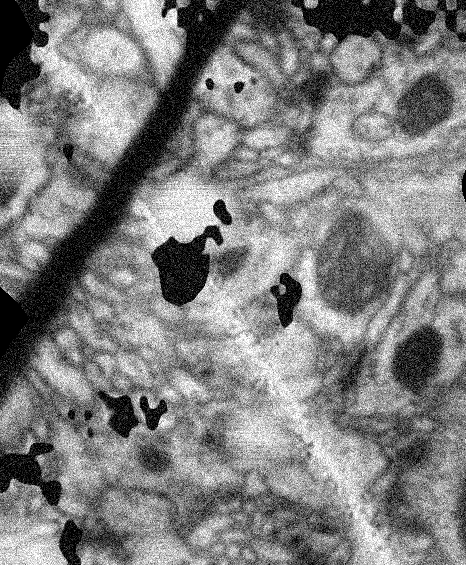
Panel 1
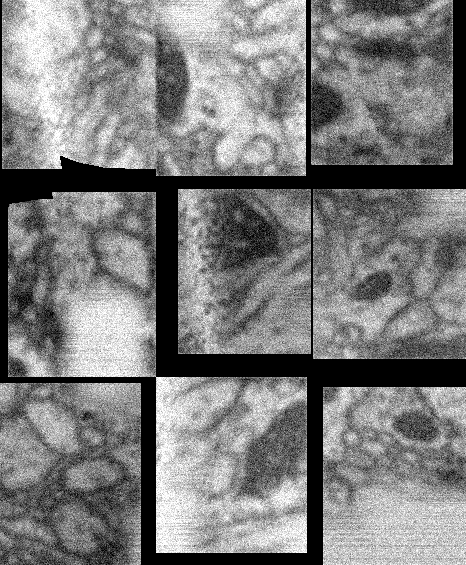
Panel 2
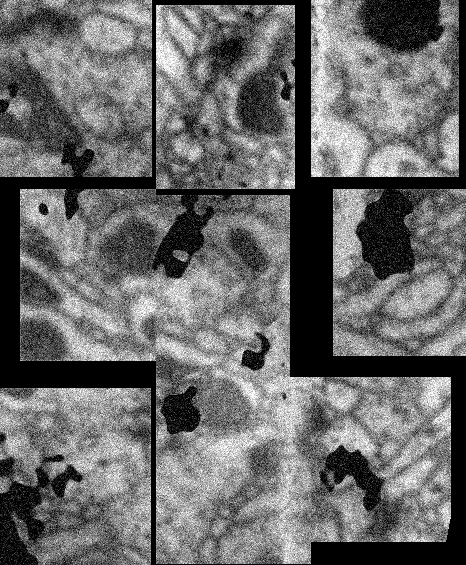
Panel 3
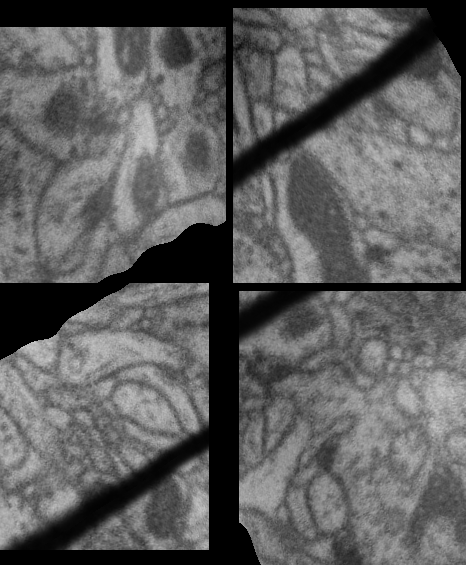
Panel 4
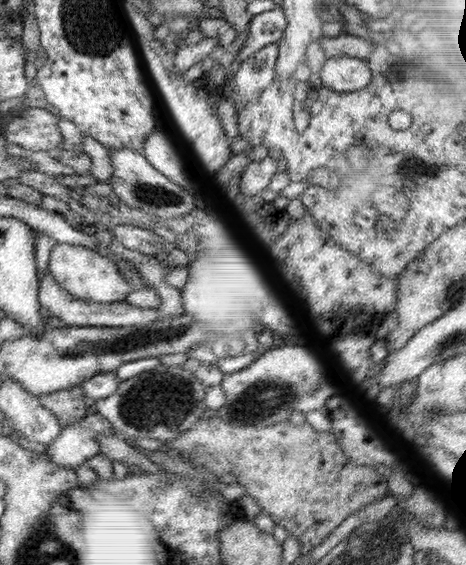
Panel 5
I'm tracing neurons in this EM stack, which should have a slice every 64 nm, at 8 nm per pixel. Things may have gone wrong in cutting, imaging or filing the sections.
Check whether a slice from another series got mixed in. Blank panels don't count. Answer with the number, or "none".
none

